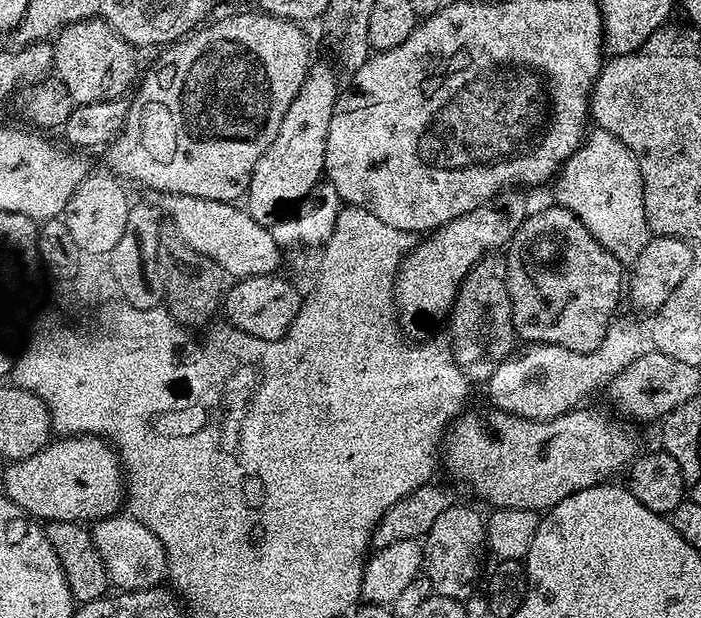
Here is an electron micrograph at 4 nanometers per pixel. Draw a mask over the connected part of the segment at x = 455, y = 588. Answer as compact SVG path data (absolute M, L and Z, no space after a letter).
M455 504L450 510L442 512L422 542L422 574L430 580L435 595L454 598L461 602L466 600L480 572L487 536L486 522L474 509Z

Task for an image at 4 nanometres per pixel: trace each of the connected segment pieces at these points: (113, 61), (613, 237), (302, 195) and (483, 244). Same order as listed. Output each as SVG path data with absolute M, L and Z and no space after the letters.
M79 20L55 33L52 66L55 79L70 90L73 105L119 100L137 79L137 49L128 44L104 20Z
M596 128L585 135L584 142L576 153L564 164L558 175L555 177L556 200L555 203L561 208L570 210L594 234L594 238L614 258L620 260L621 265L630 266L642 254L643 245L647 244L650 239L648 223L646 222L646 210L642 203L642 185L640 182L640 171L638 162L614 134L606 130Z
M316 62L309 68L294 102L290 102L290 110L286 110L286 118L282 118L282 126L278 126L278 134L274 134L274 142L270 142L266 154L254 166L246 210L260 224L271 225L279 212L286 211L291 204L307 201L325 175L326 134L330 134L330 118L342 91L341 85L336 85L337 69L328 64Z
M509 190L500 192L490 202L486 202L478 210L470 214L462 214L462 218L451 220L442 228L437 228L427 238L415 245L412 251L404 257L403 264L400 265L400 271L396 273L396 307L399 315L404 316L444 316L451 313L452 306L456 302L456 295L460 293L468 272L478 263L483 256L495 253L505 246L511 245L516 236L518 226L527 220L530 215L528 200L523 191Z

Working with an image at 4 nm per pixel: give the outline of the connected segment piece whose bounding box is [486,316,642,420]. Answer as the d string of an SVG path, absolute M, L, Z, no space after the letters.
M620 316L613 319L611 326L607 328L606 337L596 350L572 351L553 344L534 344L525 349L525 352L517 351L504 360L502 366L498 366L498 370L494 370L492 377L486 381L488 396L492 399L489 401L504 412L521 416L523 420L553 420L579 407L586 396L598 388L603 389L622 370L628 368L639 356L642 345L640 345L640 332L637 326Z

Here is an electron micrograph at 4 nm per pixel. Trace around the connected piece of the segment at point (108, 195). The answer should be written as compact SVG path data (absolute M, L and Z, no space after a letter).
M90 174L85 178L82 186L74 190L74 198L70 198L62 217L66 226L70 226L70 234L77 240L78 246L89 257L107 257L114 250L114 246L118 246L122 234L126 234L126 214L130 199L124 193L125 185L115 175L107 175Z

